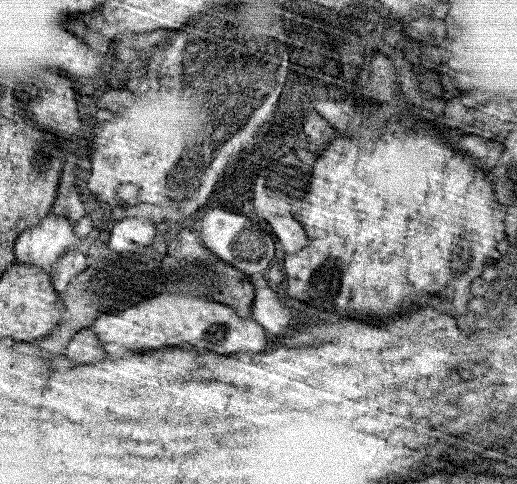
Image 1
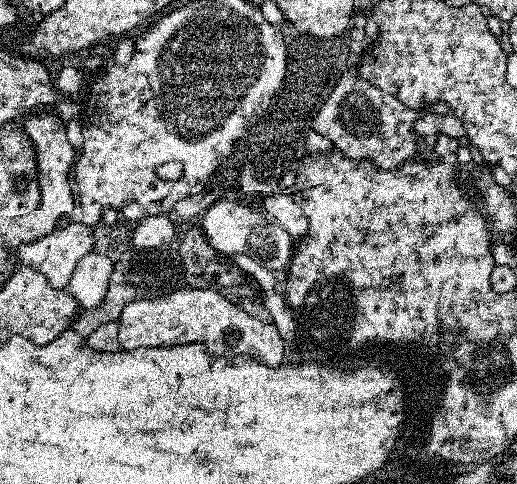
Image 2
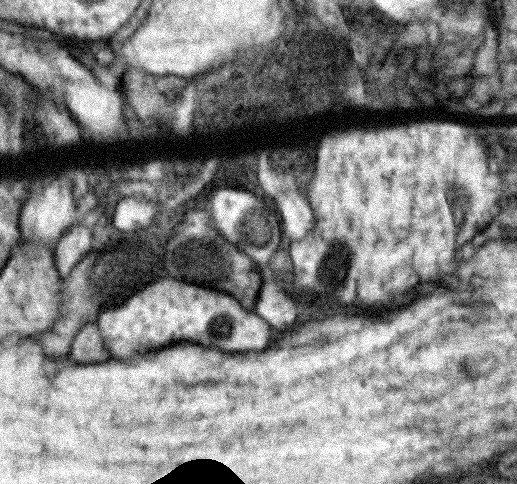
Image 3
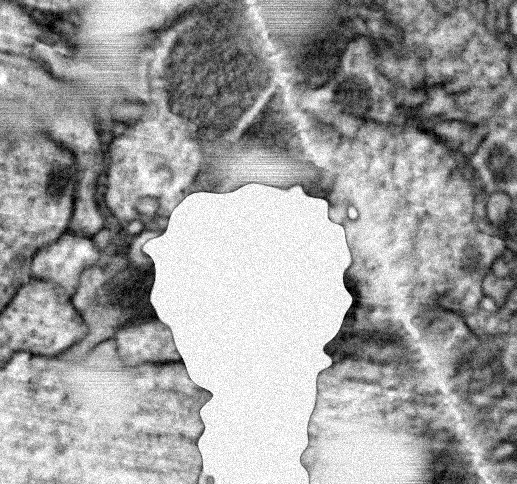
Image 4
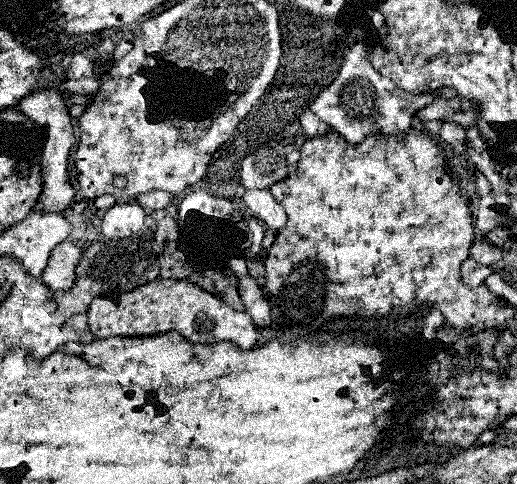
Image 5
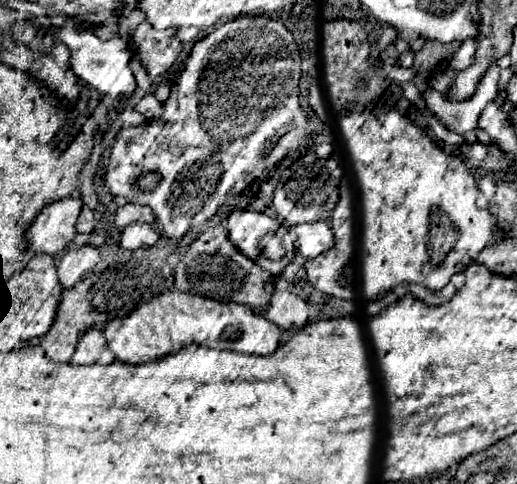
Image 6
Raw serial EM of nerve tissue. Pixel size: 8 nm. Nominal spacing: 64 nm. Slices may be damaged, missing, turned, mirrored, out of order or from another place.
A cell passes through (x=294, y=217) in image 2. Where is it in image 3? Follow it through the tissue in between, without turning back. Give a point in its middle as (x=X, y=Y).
(x=297, y=215)

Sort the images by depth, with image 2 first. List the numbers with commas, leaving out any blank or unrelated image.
2, 5, 4, 1, 3, 6

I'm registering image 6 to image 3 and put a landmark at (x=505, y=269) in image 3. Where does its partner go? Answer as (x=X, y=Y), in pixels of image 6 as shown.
(x=488, y=309)

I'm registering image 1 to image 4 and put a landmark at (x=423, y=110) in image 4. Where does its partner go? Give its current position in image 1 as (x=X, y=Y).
(x=441, y=124)

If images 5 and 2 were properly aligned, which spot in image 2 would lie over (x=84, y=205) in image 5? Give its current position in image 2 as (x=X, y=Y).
(x=111, y=215)

